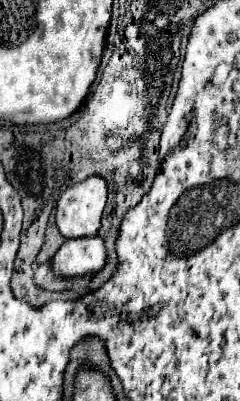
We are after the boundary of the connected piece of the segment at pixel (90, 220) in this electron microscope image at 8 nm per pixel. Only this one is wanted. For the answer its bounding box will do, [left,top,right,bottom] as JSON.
[58,177,106,239]

